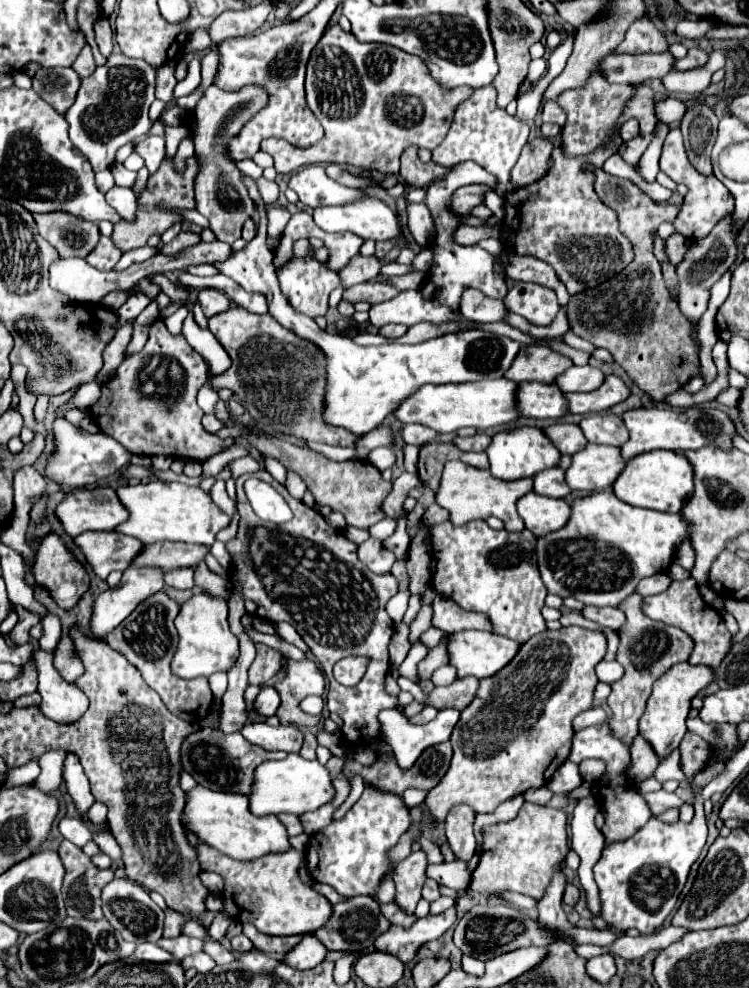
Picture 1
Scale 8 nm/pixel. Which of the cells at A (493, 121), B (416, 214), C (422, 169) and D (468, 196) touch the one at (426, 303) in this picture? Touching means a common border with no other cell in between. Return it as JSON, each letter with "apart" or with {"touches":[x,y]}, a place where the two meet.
{"A":{"touches":[481,167]},"B":{"touches":[432,222]},"C":{"touches":[439,178]},"D":{"touches":[459,188]}}

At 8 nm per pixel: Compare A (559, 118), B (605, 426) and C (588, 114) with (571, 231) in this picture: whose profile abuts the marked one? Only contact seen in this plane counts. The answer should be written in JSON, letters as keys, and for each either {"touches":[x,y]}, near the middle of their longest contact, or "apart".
{"A":"apart","B":"apart","C":{"touches":[580,155]}}

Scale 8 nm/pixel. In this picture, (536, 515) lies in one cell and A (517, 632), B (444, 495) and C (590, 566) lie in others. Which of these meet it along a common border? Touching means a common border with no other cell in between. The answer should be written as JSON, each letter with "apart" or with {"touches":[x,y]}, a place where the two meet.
{"A":{"touches":[530,531]},"B":{"touches":[517,510]},"C":{"touches":[560,527]}}

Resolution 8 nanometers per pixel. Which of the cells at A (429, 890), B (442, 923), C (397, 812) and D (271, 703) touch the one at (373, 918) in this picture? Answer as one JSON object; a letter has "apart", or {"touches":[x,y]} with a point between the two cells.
{"A":"apart","B":{"touches":[379,936]},"C":{"touches":[361,895]},"D":"apart"}

